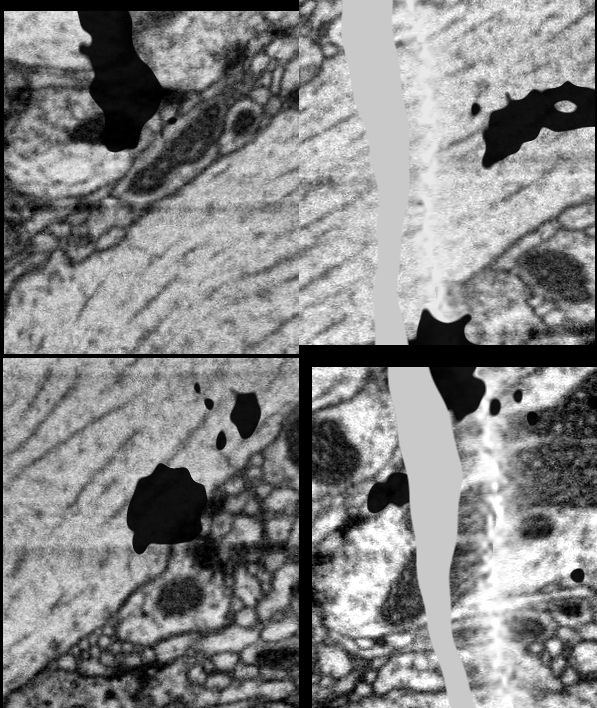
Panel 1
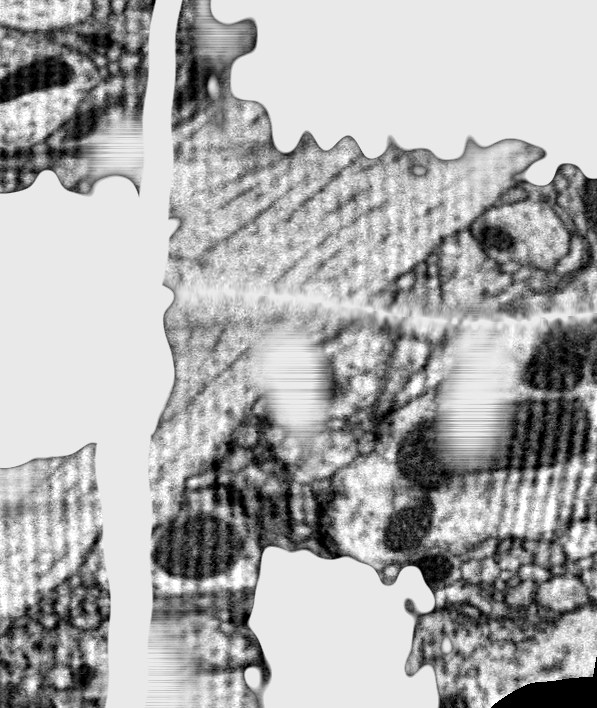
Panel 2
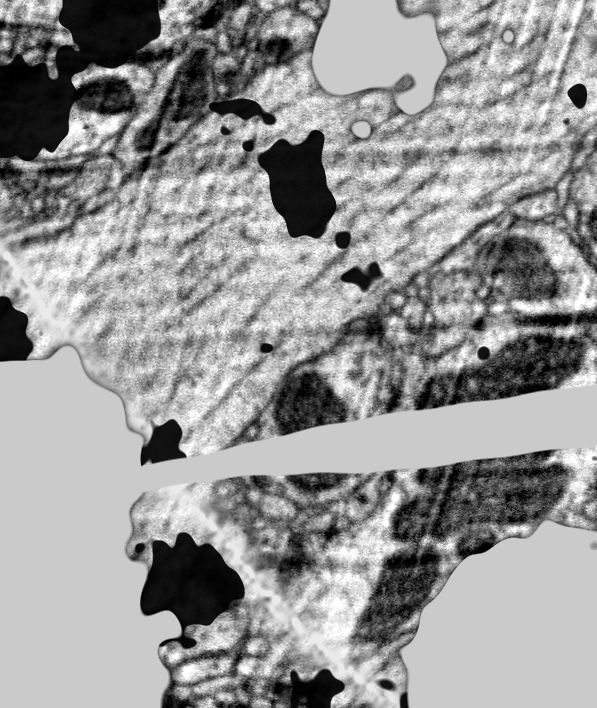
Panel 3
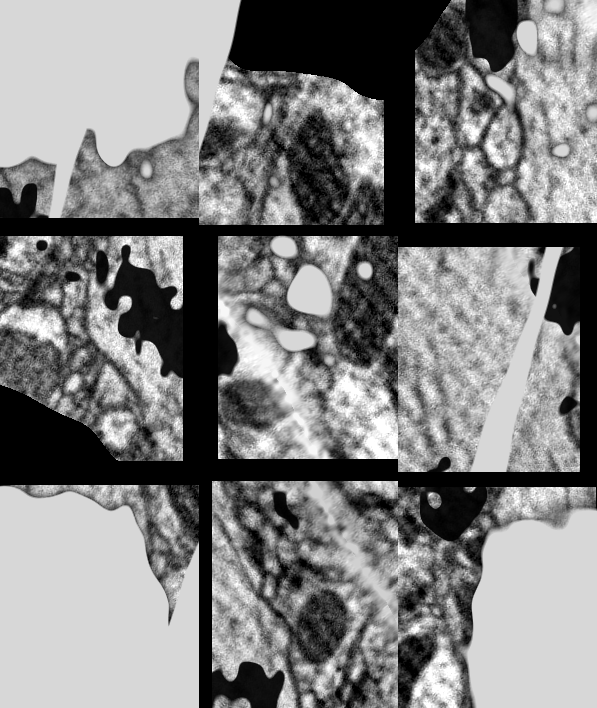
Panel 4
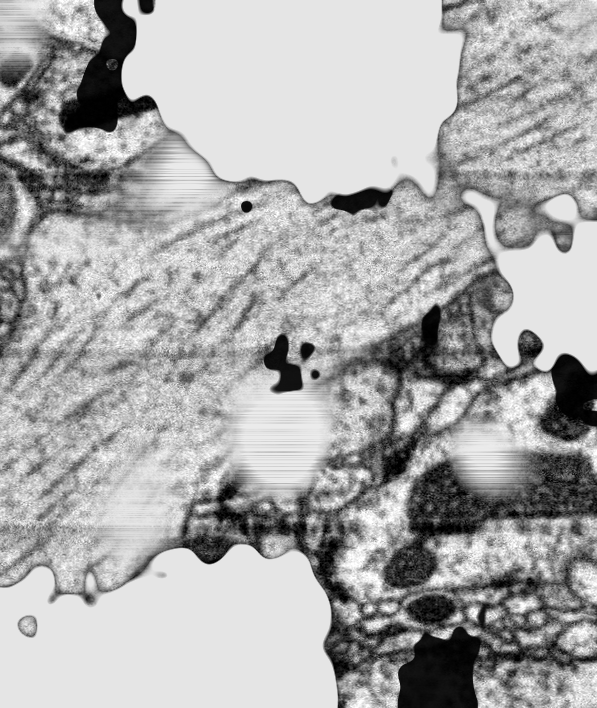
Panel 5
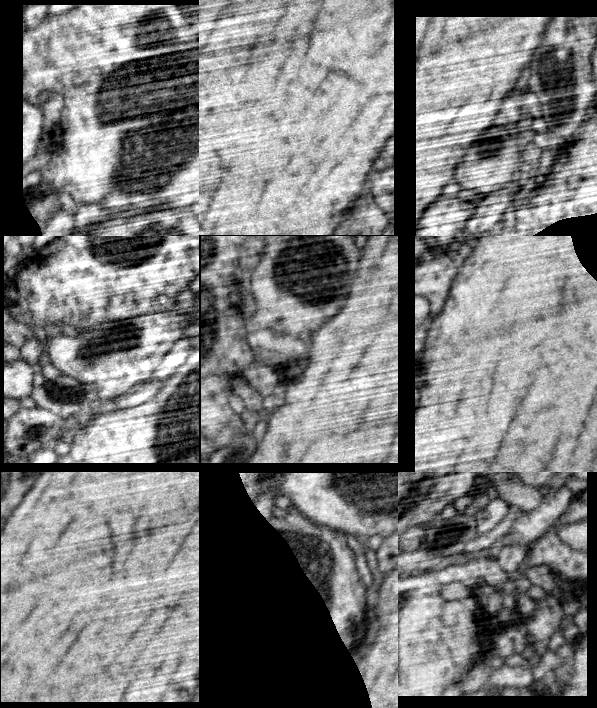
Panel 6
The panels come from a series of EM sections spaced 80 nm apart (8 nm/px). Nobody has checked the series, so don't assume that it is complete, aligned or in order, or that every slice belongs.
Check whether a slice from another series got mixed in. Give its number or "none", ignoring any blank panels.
none

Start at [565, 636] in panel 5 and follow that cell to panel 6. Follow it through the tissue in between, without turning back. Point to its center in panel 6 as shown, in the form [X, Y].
[13, 379]

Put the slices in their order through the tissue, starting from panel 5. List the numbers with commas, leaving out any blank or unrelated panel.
5, 2, 4, 1, 3, 6

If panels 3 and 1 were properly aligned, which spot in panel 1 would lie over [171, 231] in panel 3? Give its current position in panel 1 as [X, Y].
[170, 280]

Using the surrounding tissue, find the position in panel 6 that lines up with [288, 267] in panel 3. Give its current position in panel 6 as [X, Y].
[381, 391]

